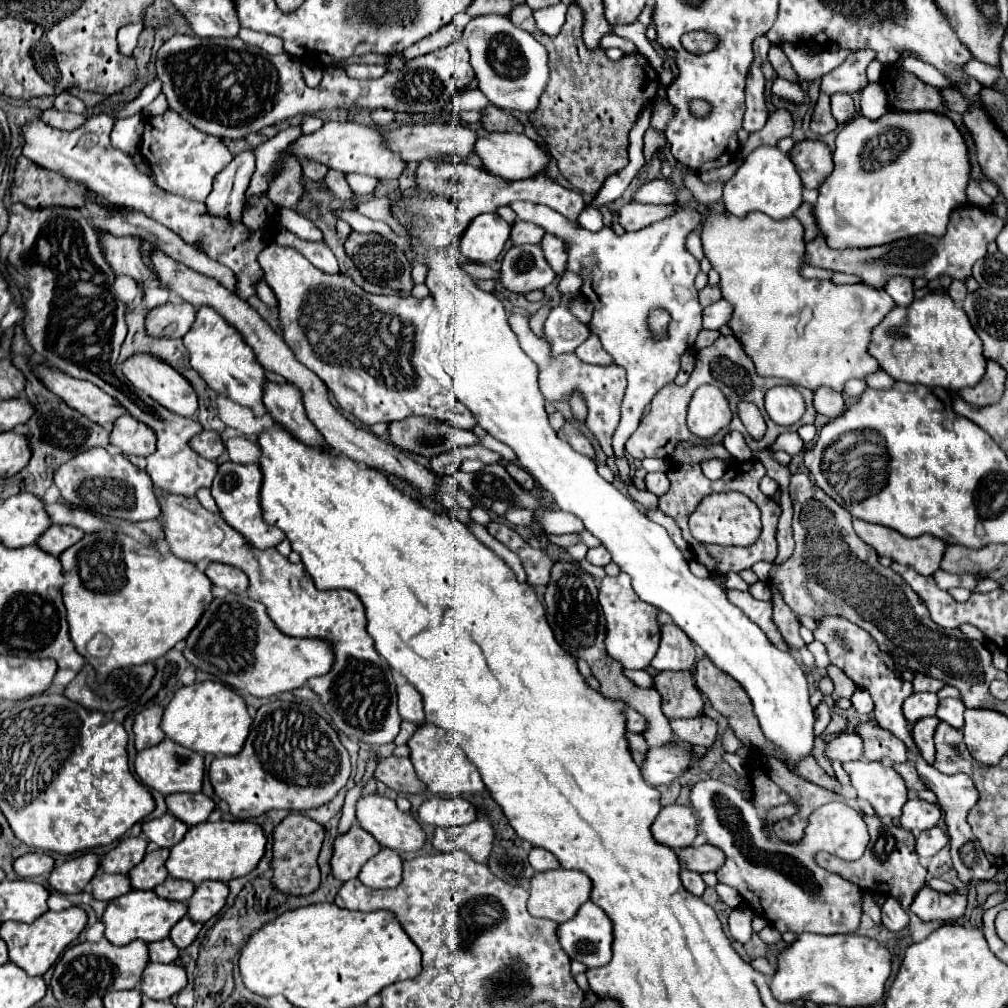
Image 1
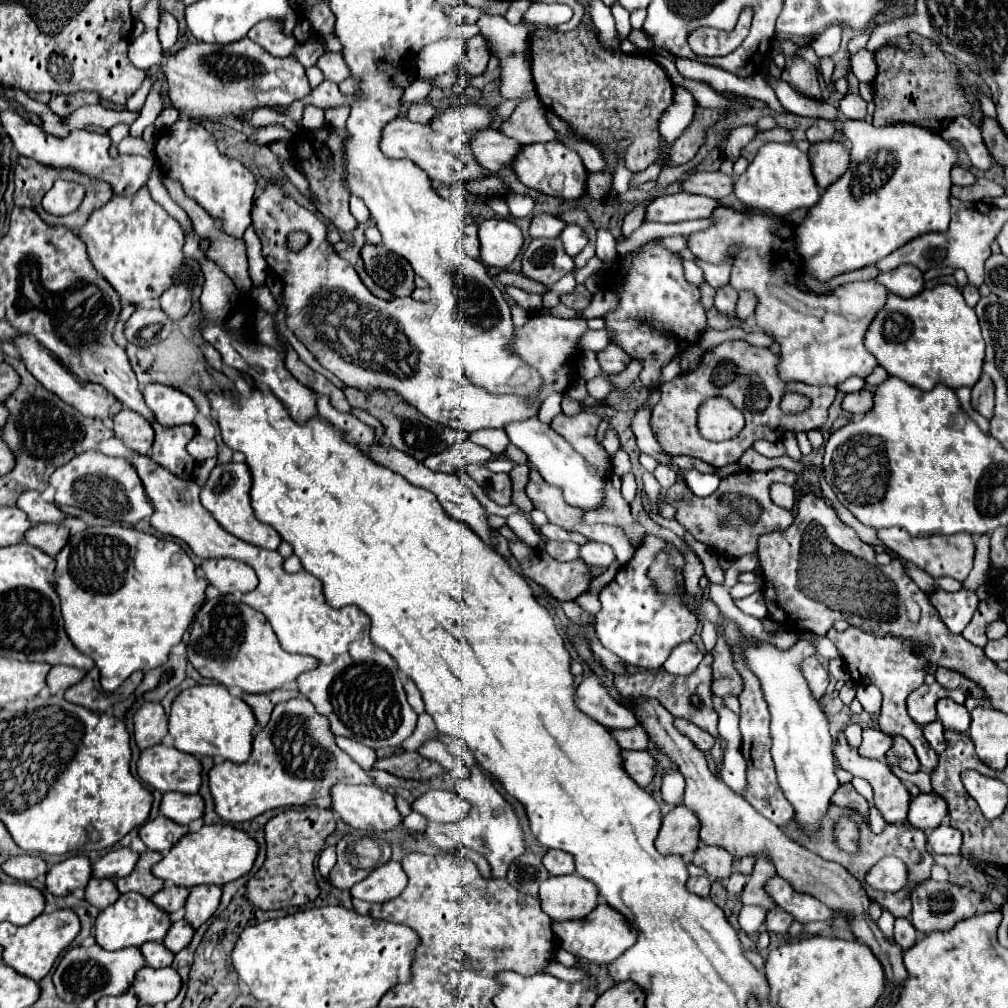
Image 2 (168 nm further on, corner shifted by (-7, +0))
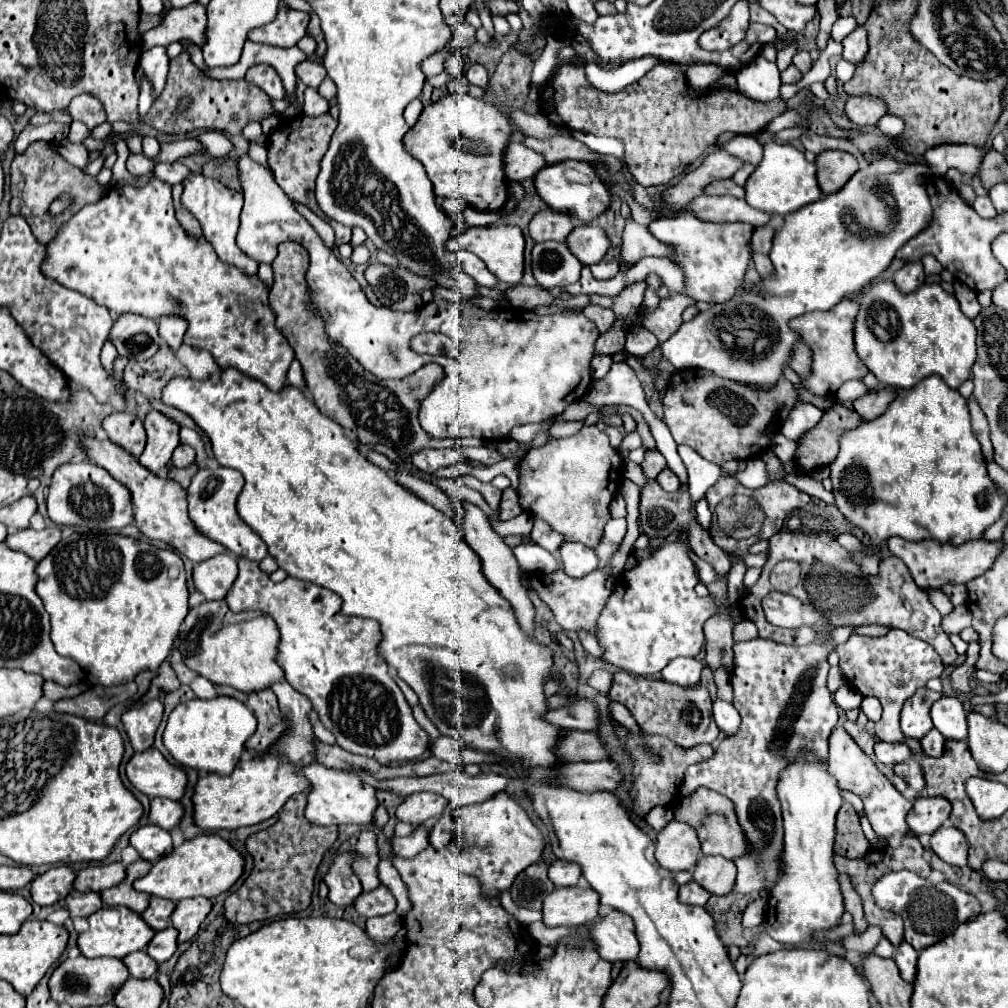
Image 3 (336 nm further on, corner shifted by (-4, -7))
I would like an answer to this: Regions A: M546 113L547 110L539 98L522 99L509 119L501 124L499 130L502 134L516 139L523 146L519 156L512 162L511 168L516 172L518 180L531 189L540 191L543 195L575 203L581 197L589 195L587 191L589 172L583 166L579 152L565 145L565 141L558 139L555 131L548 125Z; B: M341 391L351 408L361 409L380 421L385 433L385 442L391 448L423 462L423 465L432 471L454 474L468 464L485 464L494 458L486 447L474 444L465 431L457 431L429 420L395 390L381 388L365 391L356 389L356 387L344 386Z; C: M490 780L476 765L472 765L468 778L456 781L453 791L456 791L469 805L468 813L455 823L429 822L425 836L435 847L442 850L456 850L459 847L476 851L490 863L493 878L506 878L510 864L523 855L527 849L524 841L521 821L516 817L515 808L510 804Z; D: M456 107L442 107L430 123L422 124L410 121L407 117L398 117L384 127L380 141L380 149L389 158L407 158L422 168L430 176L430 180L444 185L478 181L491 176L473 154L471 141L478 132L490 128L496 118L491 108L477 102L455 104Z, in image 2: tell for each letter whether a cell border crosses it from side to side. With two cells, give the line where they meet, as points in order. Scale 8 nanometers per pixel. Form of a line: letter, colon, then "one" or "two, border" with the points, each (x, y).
A: two, border (557, 139), (540, 142), (523, 146)
B: two, border (468, 438), (451, 444), (427, 456), (422, 461)
C: one
D: one

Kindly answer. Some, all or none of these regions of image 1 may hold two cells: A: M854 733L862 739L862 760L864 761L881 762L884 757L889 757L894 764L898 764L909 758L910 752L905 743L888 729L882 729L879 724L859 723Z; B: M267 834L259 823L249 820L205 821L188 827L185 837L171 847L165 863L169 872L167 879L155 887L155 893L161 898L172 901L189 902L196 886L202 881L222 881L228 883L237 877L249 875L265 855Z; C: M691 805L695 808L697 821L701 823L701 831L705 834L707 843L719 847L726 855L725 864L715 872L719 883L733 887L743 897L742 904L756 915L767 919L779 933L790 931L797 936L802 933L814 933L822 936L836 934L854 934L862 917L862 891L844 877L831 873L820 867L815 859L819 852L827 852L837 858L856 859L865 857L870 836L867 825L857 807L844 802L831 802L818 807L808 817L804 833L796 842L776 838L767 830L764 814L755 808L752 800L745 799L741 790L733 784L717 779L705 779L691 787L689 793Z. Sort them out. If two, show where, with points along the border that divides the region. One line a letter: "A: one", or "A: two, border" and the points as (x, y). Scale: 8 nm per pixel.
A: one
B: two, border (169, 876), (191, 880), (196, 885)
C: one

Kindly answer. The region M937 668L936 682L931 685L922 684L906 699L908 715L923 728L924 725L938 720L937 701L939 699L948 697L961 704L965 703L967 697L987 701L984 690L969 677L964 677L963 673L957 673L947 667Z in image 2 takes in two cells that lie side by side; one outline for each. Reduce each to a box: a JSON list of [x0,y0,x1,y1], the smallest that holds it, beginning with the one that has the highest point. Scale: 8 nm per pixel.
[[935,667,987,701],[906,683,967,728]]

